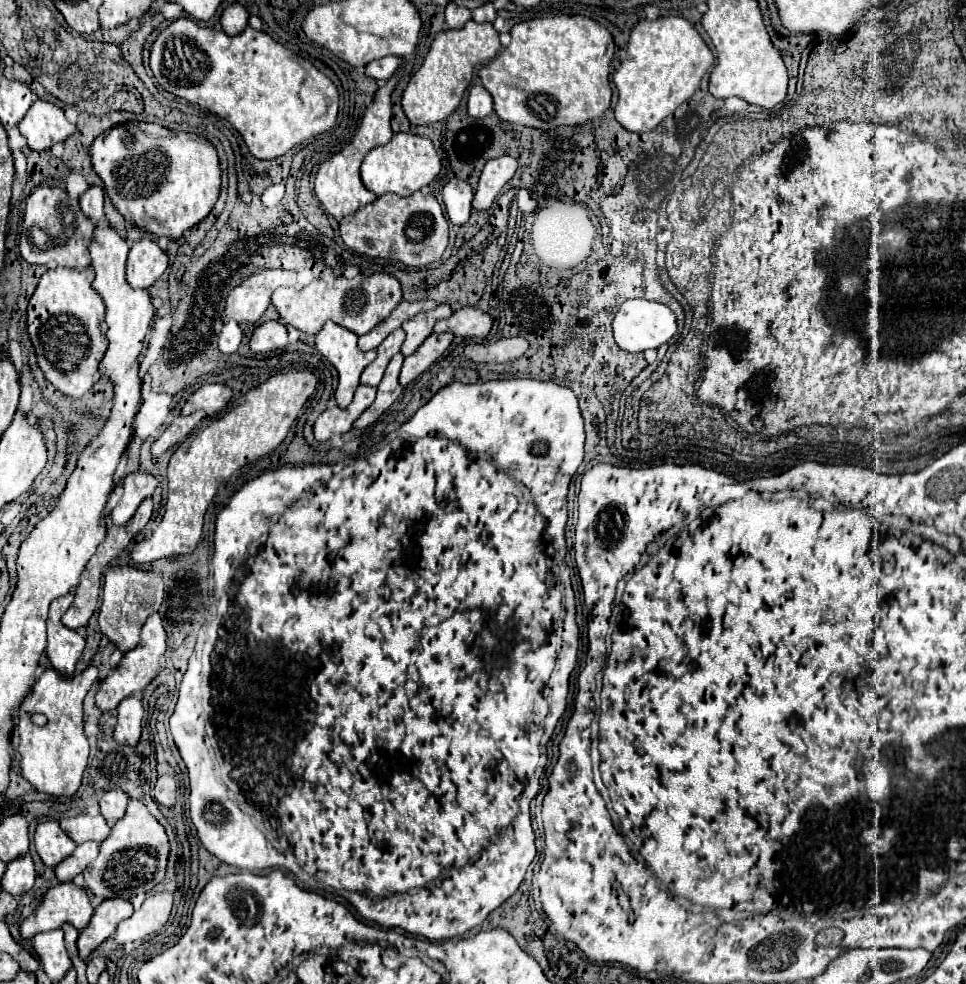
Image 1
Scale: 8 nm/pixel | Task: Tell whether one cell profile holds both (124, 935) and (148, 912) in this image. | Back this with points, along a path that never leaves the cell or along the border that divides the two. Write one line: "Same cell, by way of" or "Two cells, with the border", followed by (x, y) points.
Same cell, by way of (138, 924)

